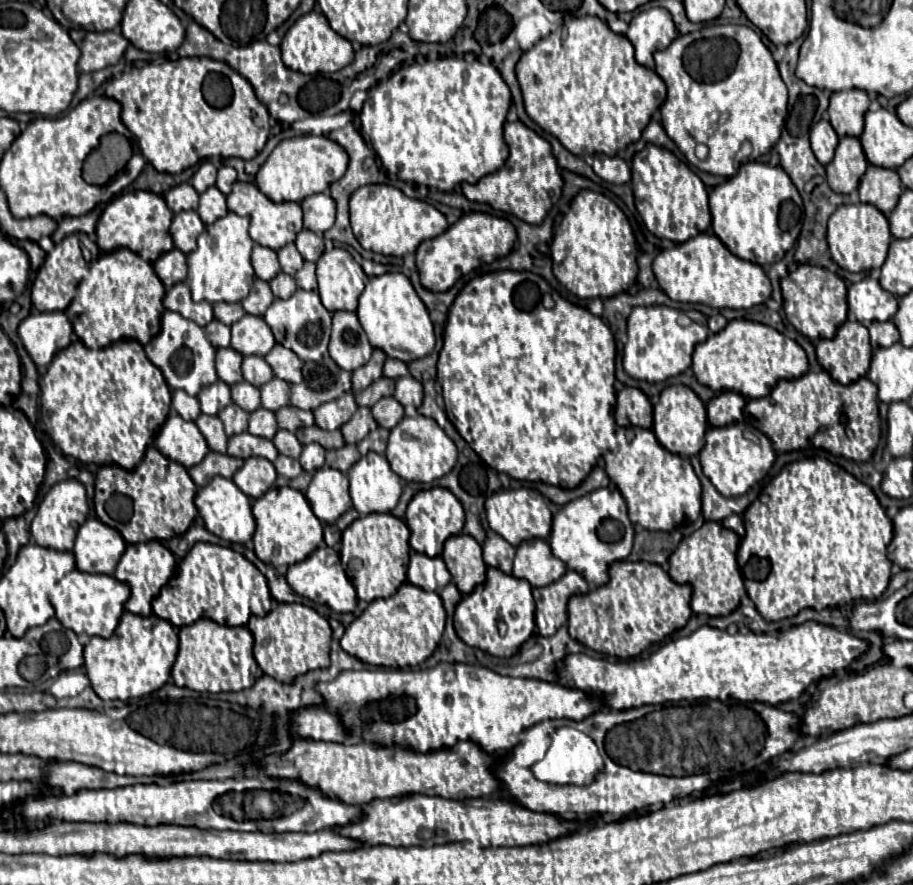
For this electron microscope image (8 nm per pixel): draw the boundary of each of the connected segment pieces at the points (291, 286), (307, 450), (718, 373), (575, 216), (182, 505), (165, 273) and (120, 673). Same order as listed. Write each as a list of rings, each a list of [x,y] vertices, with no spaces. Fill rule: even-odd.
[[[279,272],[279,274],[269,282],[269,286],[271,286],[275,298],[283,298],[283,300],[289,298],[289,296],[297,290],[295,280],[293,280],[289,274],[285,274],[285,272]]]
[[[315,442],[303,446],[299,462],[301,462],[305,472],[313,474],[317,468],[321,468],[325,464],[325,448],[321,444],[315,444]]]
[[[741,318],[731,320],[725,330],[711,334],[693,352],[693,372],[701,384],[715,392],[733,390],[745,398],[763,398],[771,392],[777,380],[799,378],[807,368],[807,354],[795,340],[789,338],[787,344],[787,338],[779,330]]]
[[[581,190],[551,242],[553,274],[579,298],[609,298],[627,292],[637,278],[637,242],[627,216],[605,194]]]
[[[151,446],[147,450],[143,462],[137,468],[133,468],[131,472],[127,472],[125,468],[119,468],[115,464],[101,466],[97,472],[93,504],[95,504],[95,512],[97,512],[99,520],[117,528],[129,544],[147,542],[147,540],[163,542],[163,540],[169,540],[173,536],[185,534],[187,528],[191,526],[193,518],[197,516],[197,508],[193,502],[195,492],[197,492],[197,486],[191,480],[191,476],[187,474],[187,470],[181,464],[167,460],[167,456],[163,456],[155,446]],[[113,492],[125,494],[133,500],[133,516],[127,524],[115,522],[105,512],[105,502]]]
[[[173,248],[171,252],[165,252],[163,256],[159,256],[159,260],[155,260],[153,264],[157,276],[161,278],[161,282],[165,284],[165,288],[171,288],[177,282],[183,282],[187,276],[187,264],[185,264],[185,254],[177,248]]]
[[[123,612],[119,626],[111,638],[93,636],[85,646],[85,670],[95,694],[101,700],[129,700],[159,690],[169,674],[178,653],[178,634],[167,620],[151,616],[135,616]]]

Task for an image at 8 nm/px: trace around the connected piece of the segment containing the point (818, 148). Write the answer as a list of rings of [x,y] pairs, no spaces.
[[[819,120],[813,128],[811,128],[811,148],[817,156],[817,160],[821,164],[829,164],[831,162],[831,156],[837,148],[837,142],[839,142],[839,136],[837,132],[833,130],[831,122],[827,120]]]

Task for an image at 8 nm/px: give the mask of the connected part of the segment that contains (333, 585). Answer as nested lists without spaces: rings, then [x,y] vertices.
[[[321,544],[315,552],[311,552],[303,562],[291,564],[287,568],[287,584],[299,594],[305,596],[317,604],[327,604],[329,608],[333,608],[335,612],[353,612],[357,606],[357,596],[355,596],[355,588],[351,584],[351,580],[345,574],[345,568],[341,564],[339,554],[329,548],[327,544]]]

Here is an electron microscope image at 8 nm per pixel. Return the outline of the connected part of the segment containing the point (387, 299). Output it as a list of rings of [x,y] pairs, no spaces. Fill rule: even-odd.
[[[389,272],[371,278],[365,284],[363,294],[359,296],[357,316],[363,330],[367,332],[367,338],[371,340],[371,346],[381,348],[387,356],[403,360],[405,364],[427,356],[435,346],[433,322],[429,318],[429,312],[417,296],[411,280],[401,272]]]

